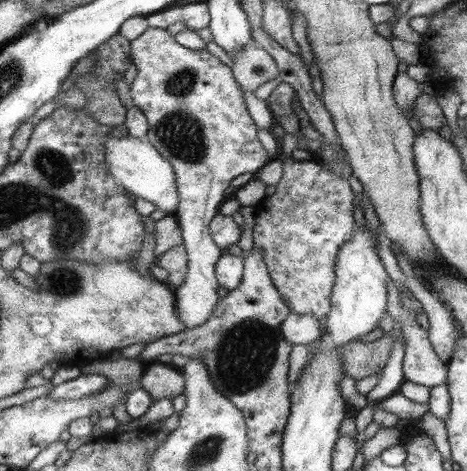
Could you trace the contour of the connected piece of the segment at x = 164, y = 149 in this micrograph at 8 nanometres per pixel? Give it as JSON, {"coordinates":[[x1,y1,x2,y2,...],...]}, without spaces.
{"coordinates":[[148,28,130,43,130,65,136,68,136,76,128,85,132,105,146,117,148,130,144,140,154,145,160,155,171,163,179,192,179,208,178,212,174,213,174,217,182,232,182,242,187,252,187,274,184,276,183,283,174,292,176,311,179,312,180,321,184,325,183,330,188,330,208,320,212,309,219,302,216,294,219,282,215,276,215,264,222,252,211,240,209,223,224,202,224,189,228,188,235,176,245,172,256,174,270,160,256,136,257,126,248,115,243,100,243,89,236,83,231,68,226,67,205,48,184,48,184,45,176,42,165,29]]}

